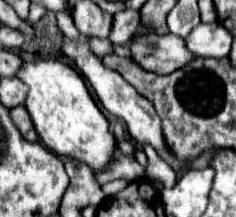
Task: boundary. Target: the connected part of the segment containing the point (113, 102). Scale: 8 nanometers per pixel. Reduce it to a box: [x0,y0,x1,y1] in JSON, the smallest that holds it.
[61,36,215,172]

